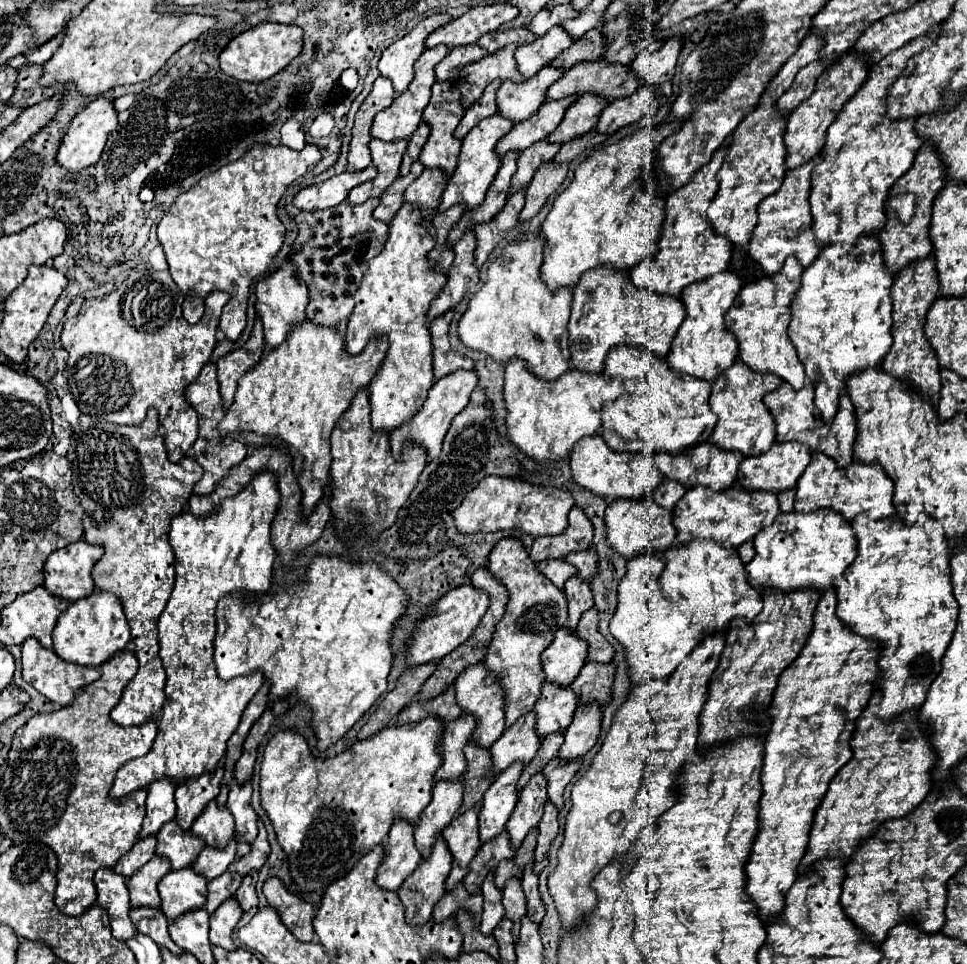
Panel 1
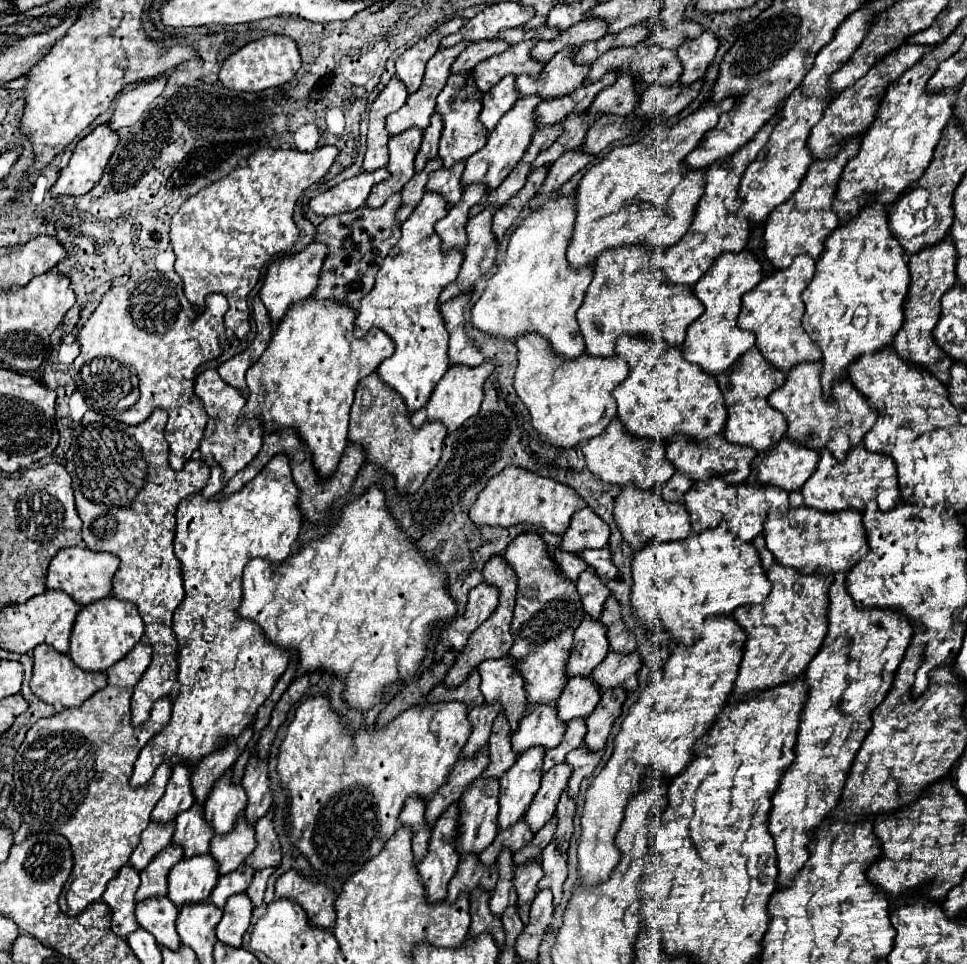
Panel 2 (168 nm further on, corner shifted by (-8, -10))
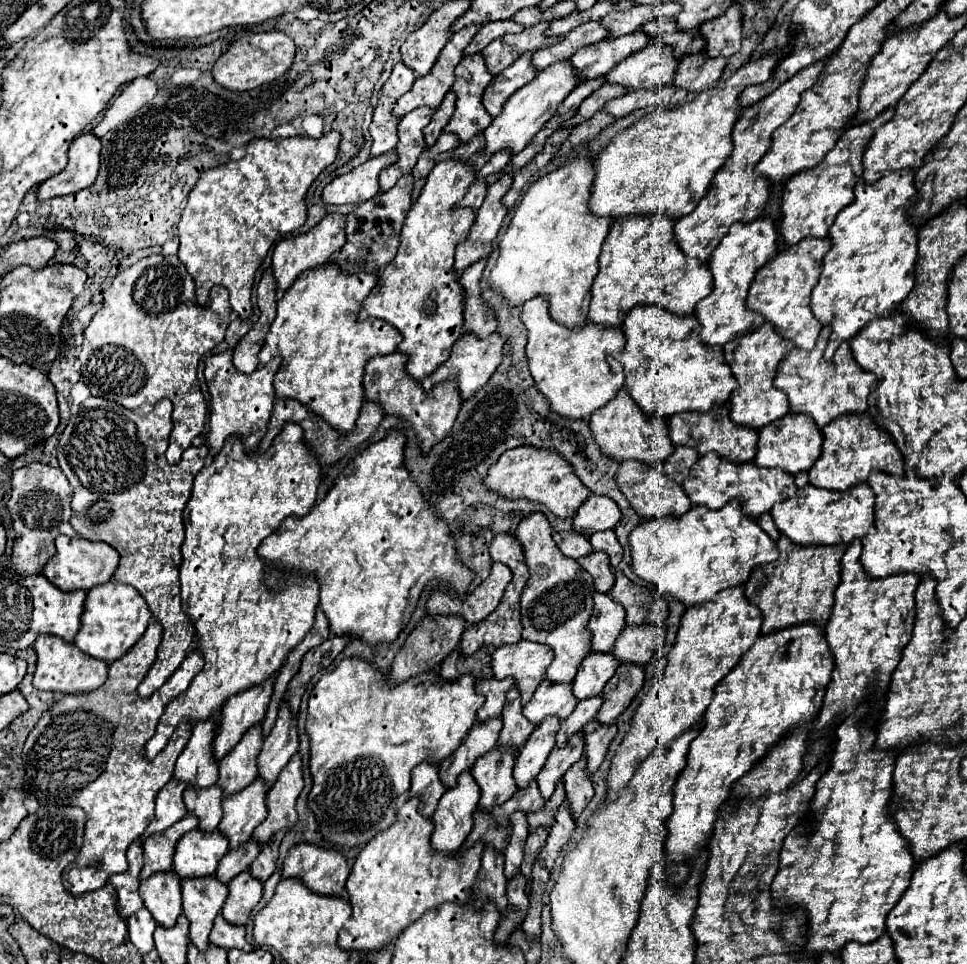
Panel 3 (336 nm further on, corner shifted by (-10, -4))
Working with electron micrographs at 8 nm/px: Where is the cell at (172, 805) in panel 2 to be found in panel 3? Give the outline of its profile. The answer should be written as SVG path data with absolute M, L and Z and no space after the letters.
M218 717L204 719L194 725L192 737L176 761L174 777L194 787L210 787L218 781L218 761L214 759L212 749L216 723Z

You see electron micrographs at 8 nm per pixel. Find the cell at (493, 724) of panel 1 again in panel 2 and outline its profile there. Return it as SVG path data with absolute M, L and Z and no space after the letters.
M510 657L484 661L478 665L478 673L482 677L480 691L486 703L500 703L502 713L508 717L510 729L518 729L518 721L522 719L522 709L526 705L526 693L524 681L520 675L516 675Z

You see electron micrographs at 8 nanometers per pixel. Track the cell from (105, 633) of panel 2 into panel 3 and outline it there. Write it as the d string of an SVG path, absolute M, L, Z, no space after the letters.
M112 579L104 585L96 585L88 591L86 607L82 613L82 627L80 627L74 643L86 655L112 663L114 659L122 657L142 637L142 633L146 631L146 627L150 623L150 617L152 617L152 613L150 613L146 601L142 599L142 595L134 587L116 583L116 579Z

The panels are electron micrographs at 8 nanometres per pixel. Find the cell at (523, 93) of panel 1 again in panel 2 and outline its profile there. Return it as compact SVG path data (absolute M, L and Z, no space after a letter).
M562 49L562 53L554 55L546 63L546 69L538 77L518 77L518 97L538 95L542 99L552 99L572 93L582 85L582 77L586 77L586 69L590 69L588 65L574 65L572 59L574 53L566 53L566 49Z

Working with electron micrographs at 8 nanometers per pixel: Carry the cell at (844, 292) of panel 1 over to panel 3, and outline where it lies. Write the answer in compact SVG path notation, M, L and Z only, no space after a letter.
M904 169L896 173L886 173L876 183L860 181L854 189L856 199L846 209L842 209L830 227L832 249L824 257L822 275L818 285L812 289L812 311L822 325L832 327L832 335L826 347L826 359L832 361L834 351L842 341L854 337L868 321L882 317L886 311L894 311L914 287L914 265L918 257L918 227L912 223L908 209L912 199L918 195L914 185L914 169Z

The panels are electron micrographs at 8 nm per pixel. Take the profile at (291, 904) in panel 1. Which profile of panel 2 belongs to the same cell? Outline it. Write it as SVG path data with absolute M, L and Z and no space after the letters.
M288 871L276 881L274 893L276 893L276 899L298 901L298 905L306 911L312 927L330 929L332 923L336 921L334 891L310 879L304 879L296 871Z

